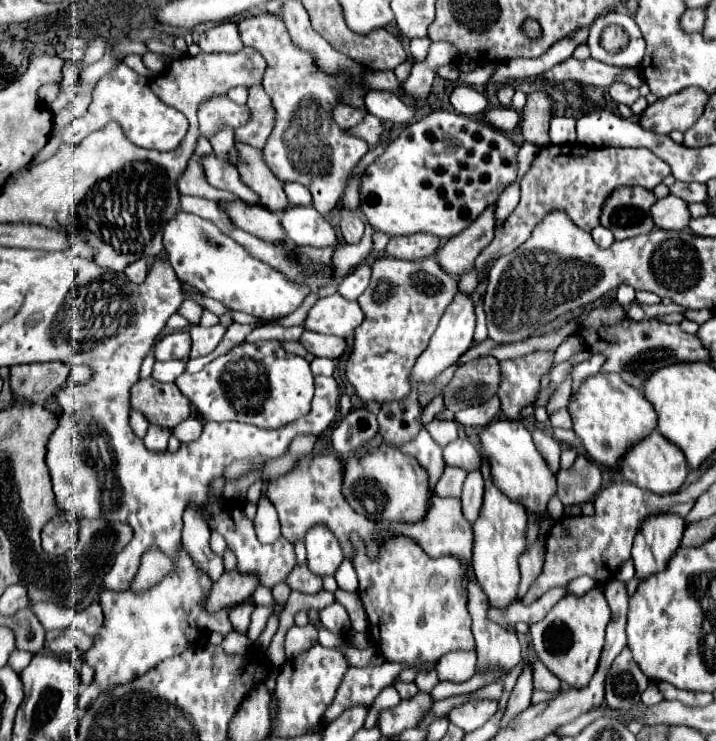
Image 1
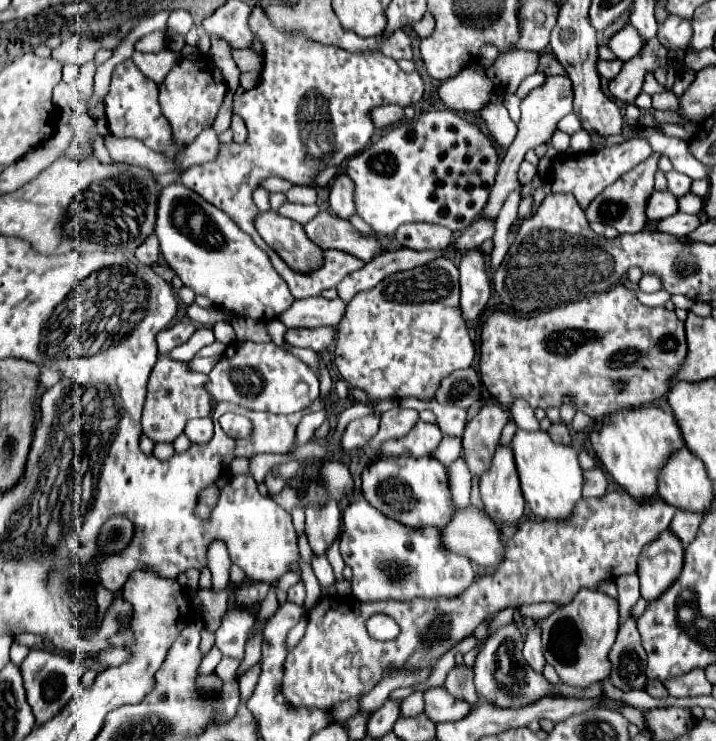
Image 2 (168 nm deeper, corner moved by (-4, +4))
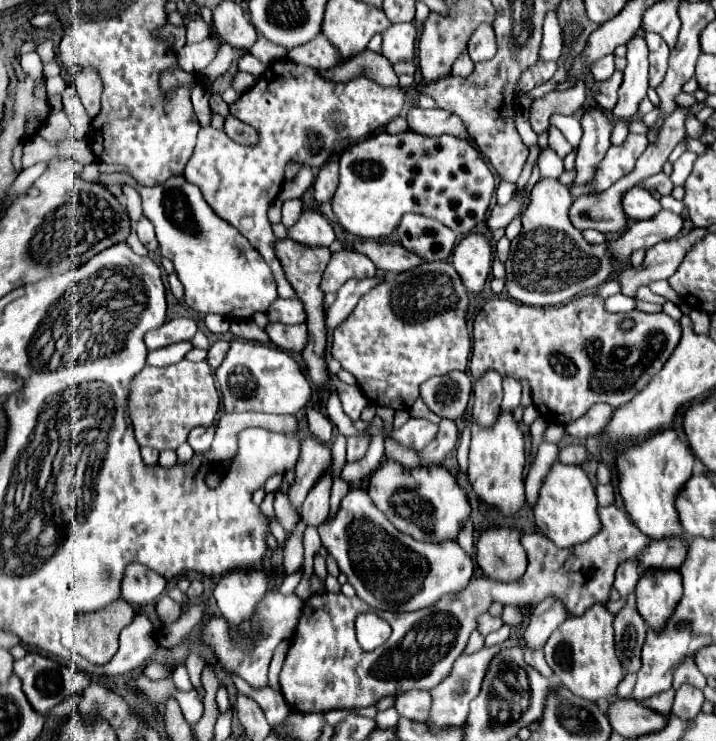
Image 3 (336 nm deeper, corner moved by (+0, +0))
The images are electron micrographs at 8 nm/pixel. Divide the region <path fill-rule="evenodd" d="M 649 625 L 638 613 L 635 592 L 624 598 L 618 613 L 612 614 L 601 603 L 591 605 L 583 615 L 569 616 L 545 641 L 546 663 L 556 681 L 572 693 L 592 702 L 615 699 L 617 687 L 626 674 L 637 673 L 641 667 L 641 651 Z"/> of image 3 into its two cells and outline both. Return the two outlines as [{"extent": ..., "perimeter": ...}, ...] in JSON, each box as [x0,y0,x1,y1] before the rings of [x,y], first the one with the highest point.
[{"extent":[614,592,649,674],"perimeter":[[[635,592],[624,598],[624,605],[614,614],[616,654],[621,659],[625,674],[637,673],[641,667],[641,651],[649,625],[638,613]]]},{"extent":[544,603,626,701],"perimeter":[[[596,603],[583,615],[569,616],[544,644],[546,663],[556,681],[588,701],[613,701],[617,687],[626,675],[621,659],[616,654],[613,618],[614,614],[608,612],[603,604]]]}]

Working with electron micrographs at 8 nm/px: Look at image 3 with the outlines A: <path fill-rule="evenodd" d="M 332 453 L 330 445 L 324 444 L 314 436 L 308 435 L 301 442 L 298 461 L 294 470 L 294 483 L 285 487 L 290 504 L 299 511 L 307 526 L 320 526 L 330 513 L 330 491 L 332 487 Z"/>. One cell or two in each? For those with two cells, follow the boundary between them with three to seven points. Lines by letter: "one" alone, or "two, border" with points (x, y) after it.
A: two, border (330, 470), (327, 469), (315, 481), (307, 492), (305, 499), (299, 507), (299, 511)

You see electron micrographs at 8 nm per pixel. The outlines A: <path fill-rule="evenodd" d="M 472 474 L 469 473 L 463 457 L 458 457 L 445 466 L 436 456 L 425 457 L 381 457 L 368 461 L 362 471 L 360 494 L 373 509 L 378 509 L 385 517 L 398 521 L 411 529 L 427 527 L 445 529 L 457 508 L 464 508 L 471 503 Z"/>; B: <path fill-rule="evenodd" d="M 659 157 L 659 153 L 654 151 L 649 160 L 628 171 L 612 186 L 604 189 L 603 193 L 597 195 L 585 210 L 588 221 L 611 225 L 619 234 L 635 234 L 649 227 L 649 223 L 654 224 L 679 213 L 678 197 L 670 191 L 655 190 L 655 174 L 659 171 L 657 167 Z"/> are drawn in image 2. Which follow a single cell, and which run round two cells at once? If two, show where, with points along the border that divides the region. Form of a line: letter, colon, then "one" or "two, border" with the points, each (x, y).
A: two, border (447, 466), (447, 485), (450, 498), (456, 508)
B: two, border (654, 189), (645, 208), (645, 215), (649, 222)

